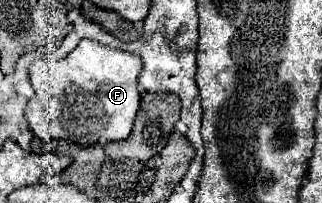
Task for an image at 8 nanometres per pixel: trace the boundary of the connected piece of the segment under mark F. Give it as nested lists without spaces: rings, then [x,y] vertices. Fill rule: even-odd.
[[[84,38],[66,58],[52,60],[50,56],[42,56],[32,62],[30,82],[36,90],[36,94],[34,94],[34,98],[28,100],[24,116],[28,118],[32,130],[36,134],[40,134],[42,138],[64,138],[64,140],[78,142],[82,146],[92,146],[94,142],[106,144],[106,142],[114,142],[114,140],[124,140],[124,138],[128,138],[134,116],[140,108],[140,94],[138,94],[138,80],[136,80],[140,70],[142,70],[142,60],[138,56],[124,52],[122,48],[114,48],[112,44],[100,44],[100,42]],[[94,74],[96,74],[96,94],[68,98],[68,92],[78,92],[78,82],[82,78],[90,80]]]

